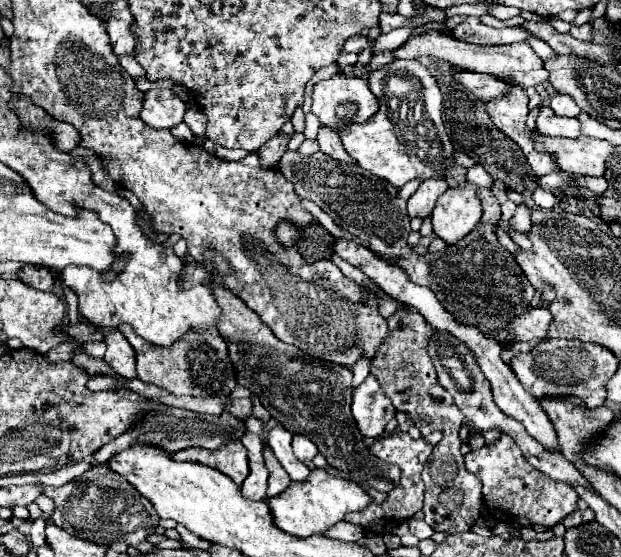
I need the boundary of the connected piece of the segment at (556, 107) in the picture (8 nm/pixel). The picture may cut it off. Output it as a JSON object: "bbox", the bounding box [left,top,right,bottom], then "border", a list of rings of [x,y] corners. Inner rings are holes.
{"bbox":[550,94,580,118],"border":[[[558,94],[550,100],[550,108],[554,110],[556,116],[570,116],[570,118],[576,118],[580,114],[580,108],[578,104],[570,98],[570,96],[564,96],[564,94]]]}

